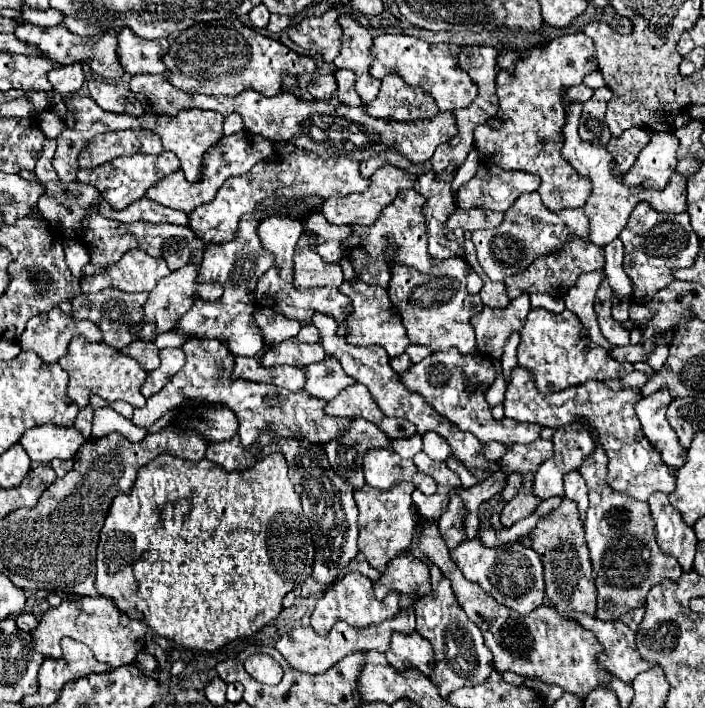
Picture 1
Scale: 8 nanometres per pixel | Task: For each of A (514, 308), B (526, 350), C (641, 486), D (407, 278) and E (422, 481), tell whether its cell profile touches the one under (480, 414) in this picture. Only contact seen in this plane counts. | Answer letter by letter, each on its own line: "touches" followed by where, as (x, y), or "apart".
A: touches (484, 353)
B: apart
C: touches (522, 422)
D: touches (457, 350)
E: apart

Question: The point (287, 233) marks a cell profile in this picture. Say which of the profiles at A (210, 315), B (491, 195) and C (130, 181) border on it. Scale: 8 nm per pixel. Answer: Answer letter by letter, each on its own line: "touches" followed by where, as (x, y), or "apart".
A: touches (265, 252)
B: apart
C: apart

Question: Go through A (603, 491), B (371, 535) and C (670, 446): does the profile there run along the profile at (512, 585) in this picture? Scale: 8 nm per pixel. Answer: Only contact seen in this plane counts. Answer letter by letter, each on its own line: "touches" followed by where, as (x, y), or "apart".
A: apart
B: apart
C: apart

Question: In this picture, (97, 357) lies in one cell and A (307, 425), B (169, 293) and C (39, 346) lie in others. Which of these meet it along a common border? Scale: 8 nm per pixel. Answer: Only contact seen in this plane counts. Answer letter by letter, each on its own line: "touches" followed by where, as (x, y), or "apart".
A: touches (143, 405)
B: apart
C: touches (71, 340)

